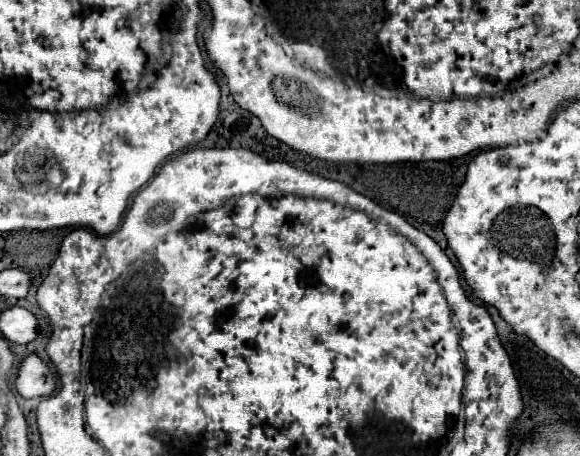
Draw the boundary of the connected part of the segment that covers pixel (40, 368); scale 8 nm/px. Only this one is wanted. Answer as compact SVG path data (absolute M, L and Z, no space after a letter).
M30 354L24 358L18 378L16 378L16 390L24 398L36 398L36 396L50 396L56 388L56 376L50 370L50 366L36 354Z

